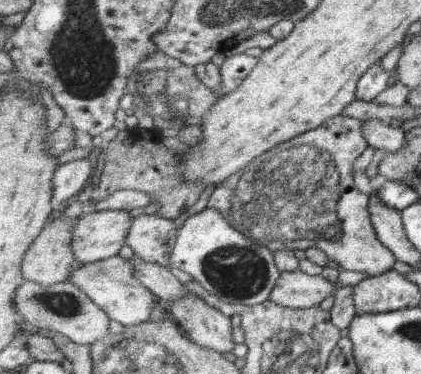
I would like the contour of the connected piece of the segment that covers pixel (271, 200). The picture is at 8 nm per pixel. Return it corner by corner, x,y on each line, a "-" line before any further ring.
339,115
328,120
326,124
321,125
318,129
295,136
289,141
276,145
274,148
266,151
262,156
256,157
240,172
234,173
225,183
221,183
217,189
214,189
208,199
207,207
218,209
235,229
238,229
248,238
251,238
251,241
262,246
267,246
273,253
282,249
301,249
305,251
306,249
317,246
327,252
330,260
336,262
347,271
361,271
367,273
369,276
378,276
382,273
389,272
393,269
393,265
397,263
398,258
395,257
395,254
386,245
382,244
382,241
379,241
378,233
376,232
370,212
370,194
361,193
361,191
355,187
355,181
353,181
353,163
355,163
355,159
370,146
370,143
363,134
363,125
365,125
365,121
361,121
361,119

